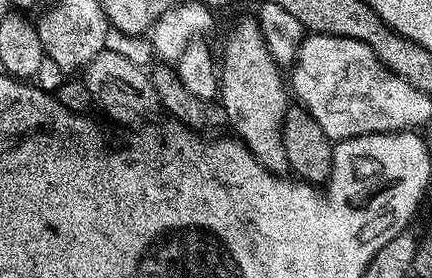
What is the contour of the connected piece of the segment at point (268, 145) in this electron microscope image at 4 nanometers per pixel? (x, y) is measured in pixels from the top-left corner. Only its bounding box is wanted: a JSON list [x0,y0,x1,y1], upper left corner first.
[219,17,291,175]

